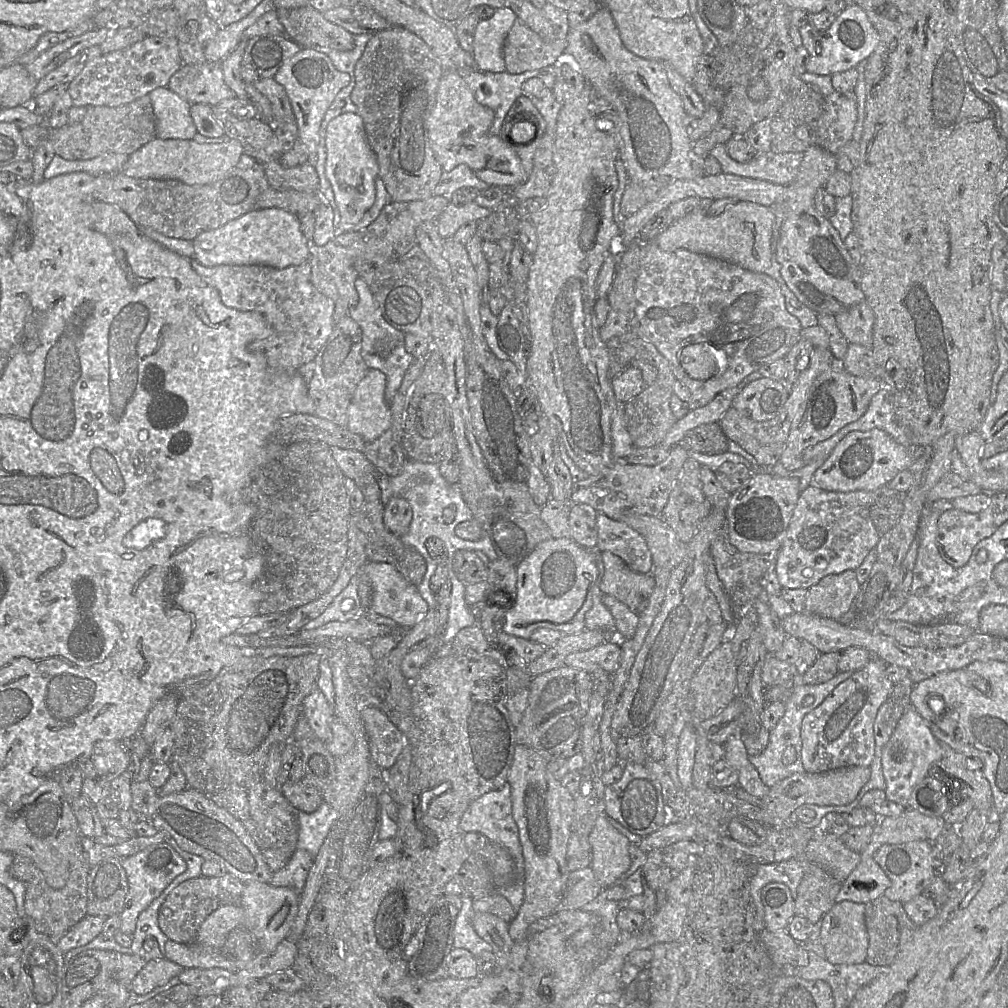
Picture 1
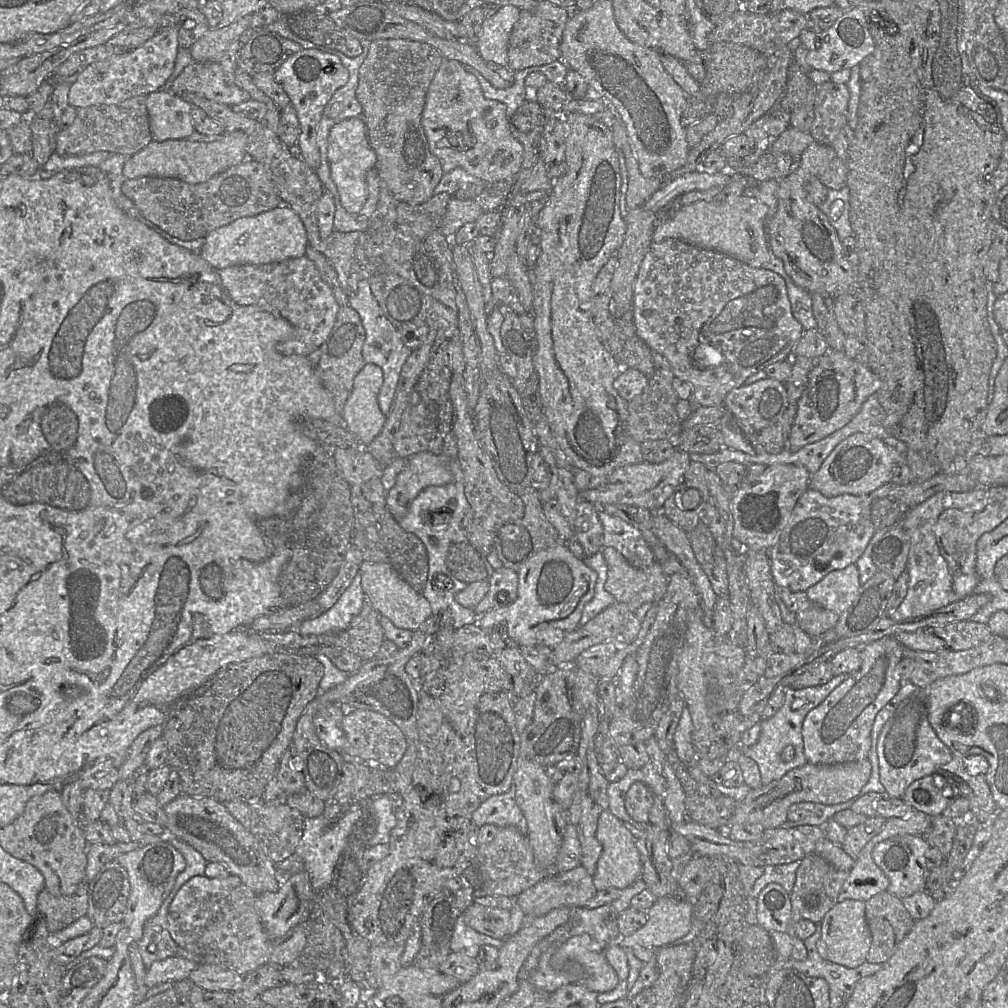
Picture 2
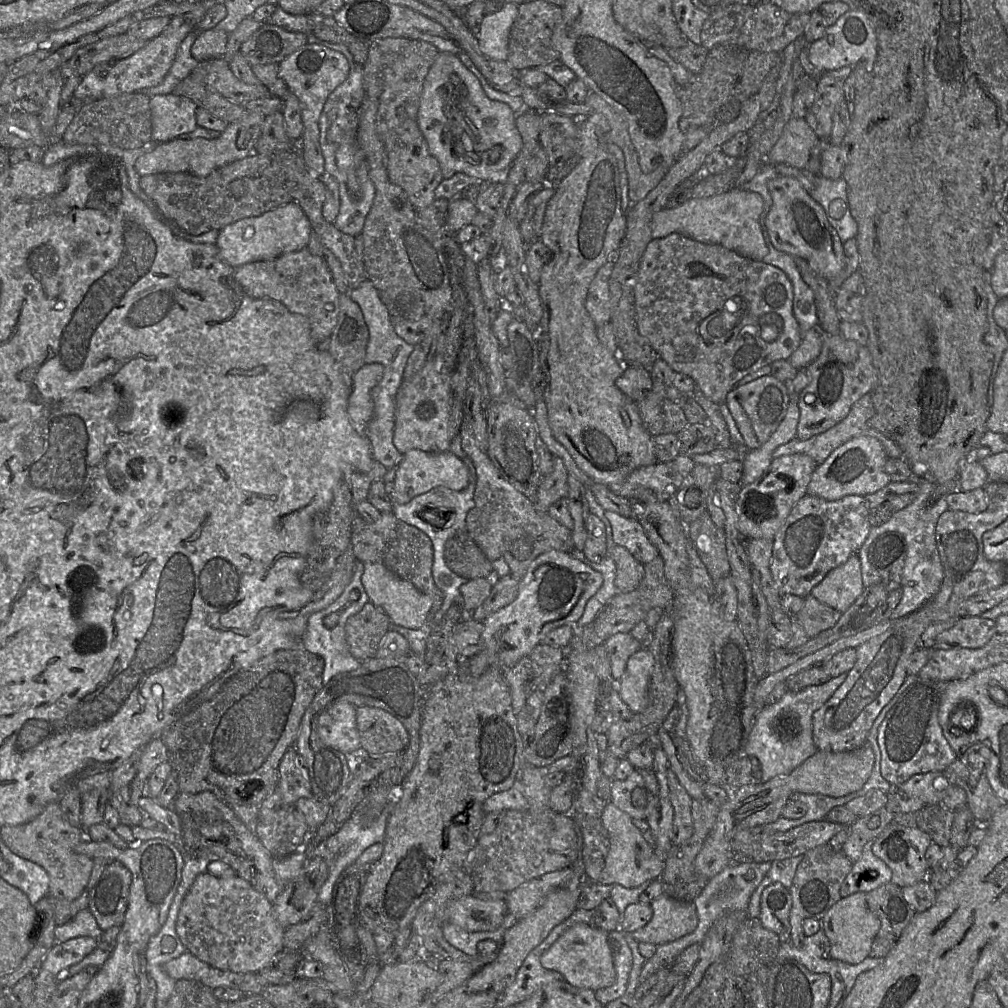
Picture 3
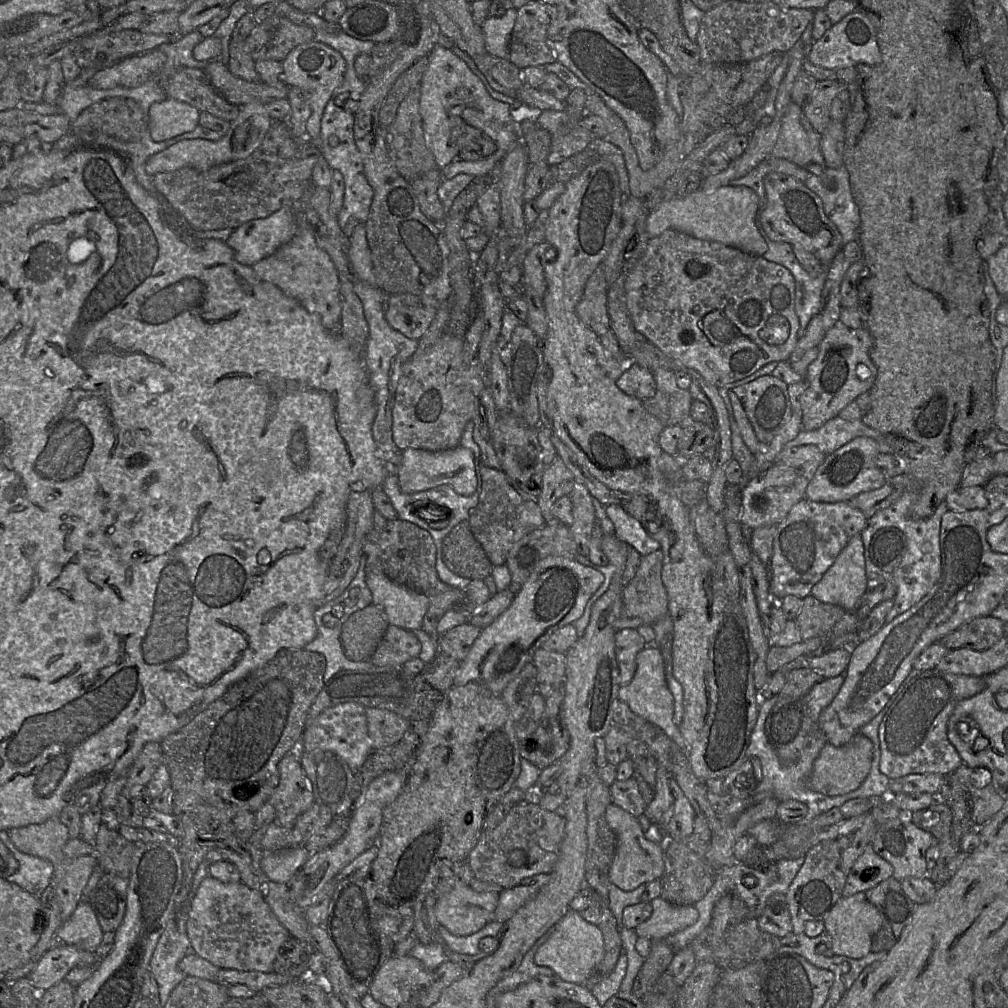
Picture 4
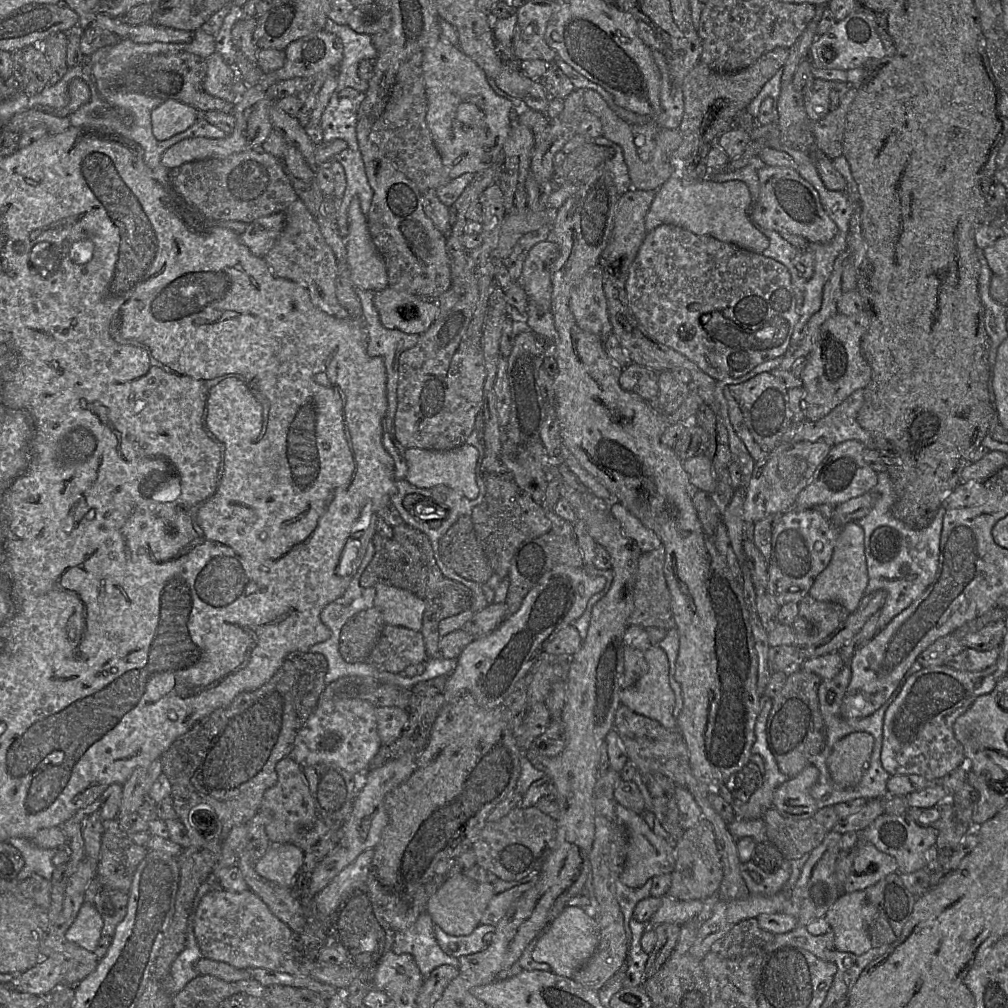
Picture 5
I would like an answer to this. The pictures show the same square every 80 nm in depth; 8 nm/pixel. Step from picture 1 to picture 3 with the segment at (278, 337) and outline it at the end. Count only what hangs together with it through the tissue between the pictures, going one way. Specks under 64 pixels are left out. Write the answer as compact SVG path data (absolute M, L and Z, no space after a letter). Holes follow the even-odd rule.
M306 247L273 260L239 266L235 268L234 277L248 296L277 300L290 312L306 317L310 324L311 338L318 349L328 350L329 338L338 321L340 293L329 268L320 257L312 255Z

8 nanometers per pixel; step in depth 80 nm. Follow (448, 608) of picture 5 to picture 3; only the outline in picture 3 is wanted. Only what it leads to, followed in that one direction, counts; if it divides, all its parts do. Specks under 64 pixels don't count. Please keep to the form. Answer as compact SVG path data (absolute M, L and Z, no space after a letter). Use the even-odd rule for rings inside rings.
M393 512L381 513L379 519L367 523L355 514L352 523L350 547L358 561L379 563L403 580L411 582L419 591L432 599L428 621L434 617L443 603L443 593L432 576L433 545L431 539L418 528L399 520Z

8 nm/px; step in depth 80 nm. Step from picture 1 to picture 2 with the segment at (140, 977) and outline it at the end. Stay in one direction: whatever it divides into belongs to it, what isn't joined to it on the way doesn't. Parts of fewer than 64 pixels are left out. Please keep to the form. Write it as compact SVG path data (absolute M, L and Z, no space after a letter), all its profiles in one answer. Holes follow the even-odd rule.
M174 956L155 961L146 971L145 985L152 988L166 982L178 982L188 979L192 971L198 969L200 963Z

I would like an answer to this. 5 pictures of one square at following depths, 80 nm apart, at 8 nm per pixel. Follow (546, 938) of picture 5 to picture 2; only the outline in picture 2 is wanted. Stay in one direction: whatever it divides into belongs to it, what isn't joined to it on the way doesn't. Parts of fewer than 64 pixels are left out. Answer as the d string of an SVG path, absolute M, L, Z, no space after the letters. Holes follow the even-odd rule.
M587 934L568 938L561 943L549 964L555 971L579 964L583 969L582 981L577 983L597 994L610 992L619 983L616 971L605 957L605 950L601 950L600 945Z

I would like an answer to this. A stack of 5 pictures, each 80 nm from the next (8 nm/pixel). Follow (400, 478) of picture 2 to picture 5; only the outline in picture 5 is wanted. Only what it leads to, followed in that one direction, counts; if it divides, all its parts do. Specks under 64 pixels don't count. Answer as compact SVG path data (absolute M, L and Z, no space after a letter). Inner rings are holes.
M463 444L451 450L406 449L405 459L408 464L408 472L405 480L417 488L447 486L462 493L468 499L475 499L479 494L475 474L478 455L478 449L469 444Z

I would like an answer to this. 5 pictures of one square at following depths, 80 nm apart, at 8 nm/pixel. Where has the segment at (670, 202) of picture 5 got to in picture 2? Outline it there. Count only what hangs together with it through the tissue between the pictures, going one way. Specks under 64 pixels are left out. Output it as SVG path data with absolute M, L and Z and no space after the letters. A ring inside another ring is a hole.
M745 195L725 202L697 201L681 207L673 218L657 225L653 242L662 242L668 238L679 239L693 246L727 254L751 267L760 268L768 262L770 256L768 211L765 203Z

